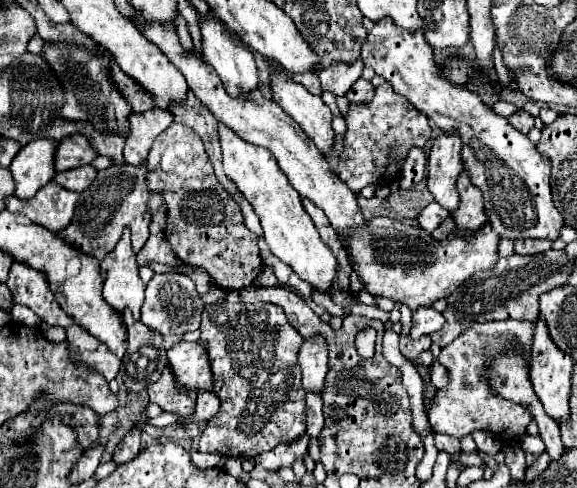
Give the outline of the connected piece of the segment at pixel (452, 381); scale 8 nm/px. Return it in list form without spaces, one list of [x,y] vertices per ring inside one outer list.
[[[489,321],[489,323],[475,323],[463,335],[459,335],[453,343],[441,349],[439,363],[449,371],[447,387],[437,391],[433,407],[429,411],[429,423],[433,431],[447,433],[453,437],[465,437],[473,431],[489,431],[495,435],[503,435],[503,441],[519,441],[527,433],[527,425],[533,421],[533,415],[519,403],[507,401],[497,395],[487,377],[489,359],[495,357],[499,351],[505,351],[507,345],[515,343],[523,349],[523,359],[531,361],[531,335],[533,323],[519,323],[519,321]]]

